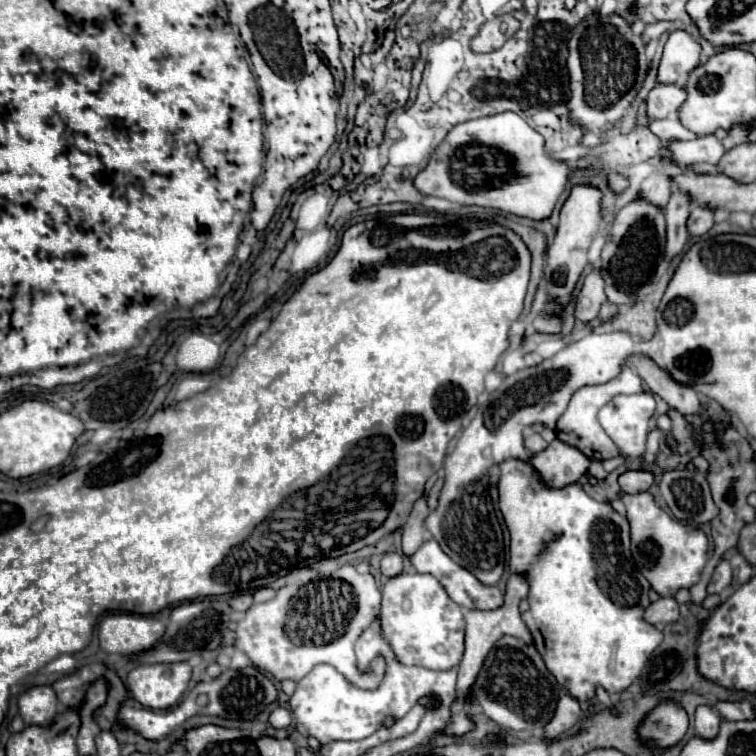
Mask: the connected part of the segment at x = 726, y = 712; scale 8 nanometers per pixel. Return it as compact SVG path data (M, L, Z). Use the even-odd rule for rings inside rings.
M717 700L715 710L719 714L723 714L727 720L745 720L749 714L749 702L747 700L737 700L737 702L729 702L729 700Z

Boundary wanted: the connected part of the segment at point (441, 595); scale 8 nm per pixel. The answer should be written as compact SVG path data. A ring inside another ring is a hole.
M399 574L383 586L381 606L383 634L393 646L397 660L405 666L449 670L463 656L463 608L457 606L431 574Z

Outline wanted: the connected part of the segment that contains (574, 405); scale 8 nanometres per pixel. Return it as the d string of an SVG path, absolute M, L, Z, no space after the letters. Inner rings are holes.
M623 366L621 374L605 384L597 384L597 386L585 386L581 388L577 394L573 394L567 410L563 412L563 416L557 420L557 438L569 446L579 448L587 458L591 460L607 460L620 455L617 446L613 444L613 440L605 434L605 430L601 428L601 424L597 422L597 412L601 406L605 406L613 396L617 394L635 394L641 392L641 378L633 372L631 366Z

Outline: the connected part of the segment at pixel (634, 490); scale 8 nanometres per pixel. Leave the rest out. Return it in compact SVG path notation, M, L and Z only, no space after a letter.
M625 472L619 476L619 486L625 494L639 494L649 490L653 484L653 474L649 472Z

